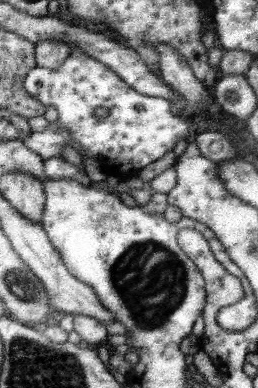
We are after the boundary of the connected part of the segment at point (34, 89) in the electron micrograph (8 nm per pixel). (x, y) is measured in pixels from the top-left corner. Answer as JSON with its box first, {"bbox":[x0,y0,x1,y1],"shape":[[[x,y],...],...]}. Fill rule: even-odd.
{"bbox":[23,48,189,174],"shape":[[[75,48],[71,58],[61,68],[45,68],[45,66],[33,68],[29,72],[29,76],[25,78],[25,88],[45,108],[53,106],[59,112],[57,122],[47,124],[47,128],[43,132],[35,132],[35,134],[31,134],[29,138],[23,140],[33,152],[43,156],[45,160],[61,158],[65,148],[75,148],[79,154],[83,154],[87,158],[95,158],[105,172],[137,174],[141,168],[149,166],[149,164],[161,160],[163,156],[167,156],[169,152],[173,152],[173,148],[177,146],[179,140],[187,140],[185,136],[187,136],[189,126],[185,122],[181,122],[171,112],[173,102],[141,94],[139,90],[129,86],[129,82],[125,82],[121,78],[121,74],[117,74],[111,66],[107,66],[99,58],[93,58],[89,52],[85,52],[85,48]],[[99,110],[109,110],[109,118],[97,122]]]}

